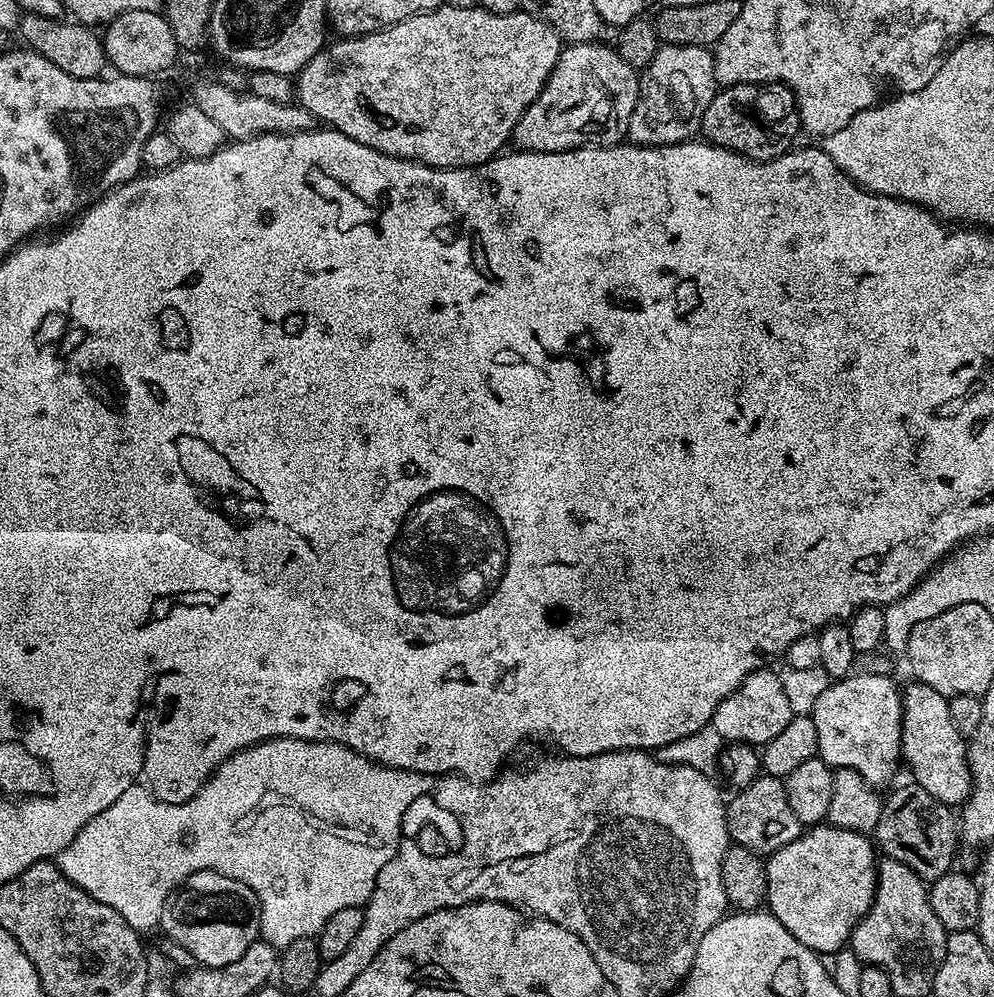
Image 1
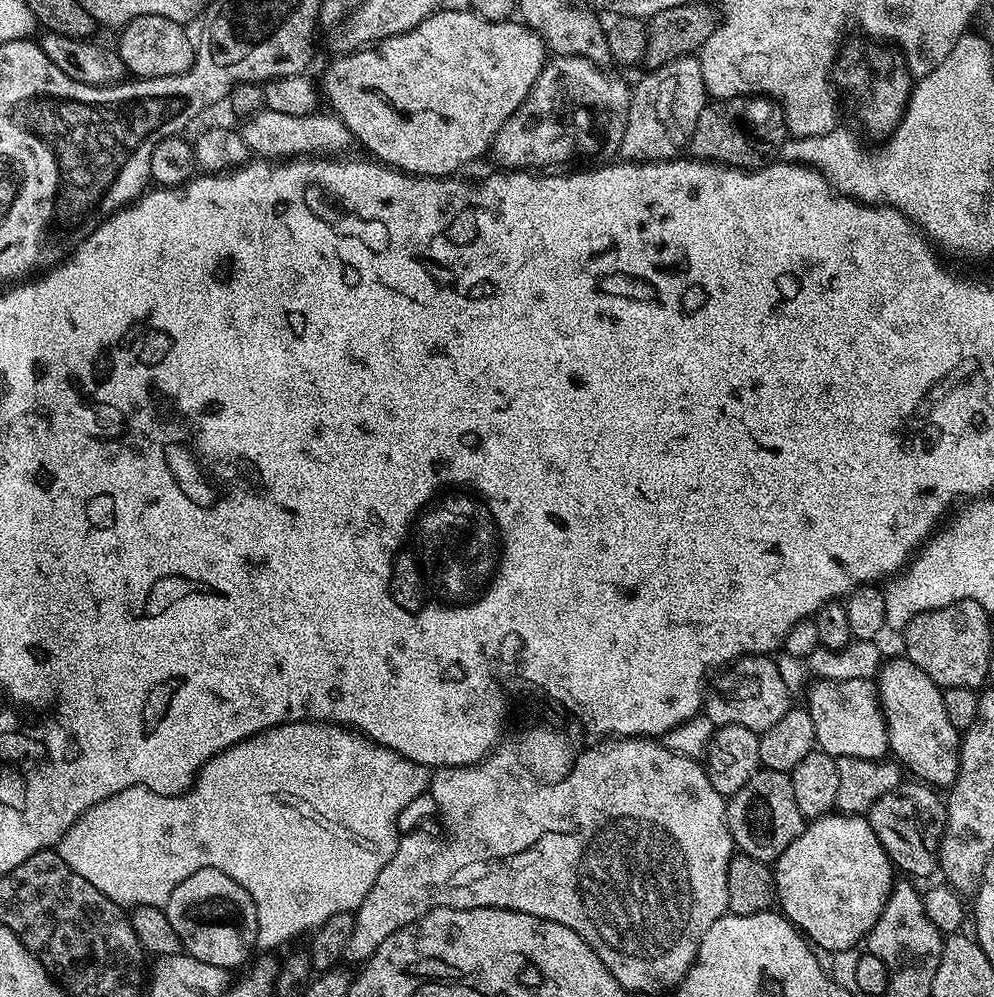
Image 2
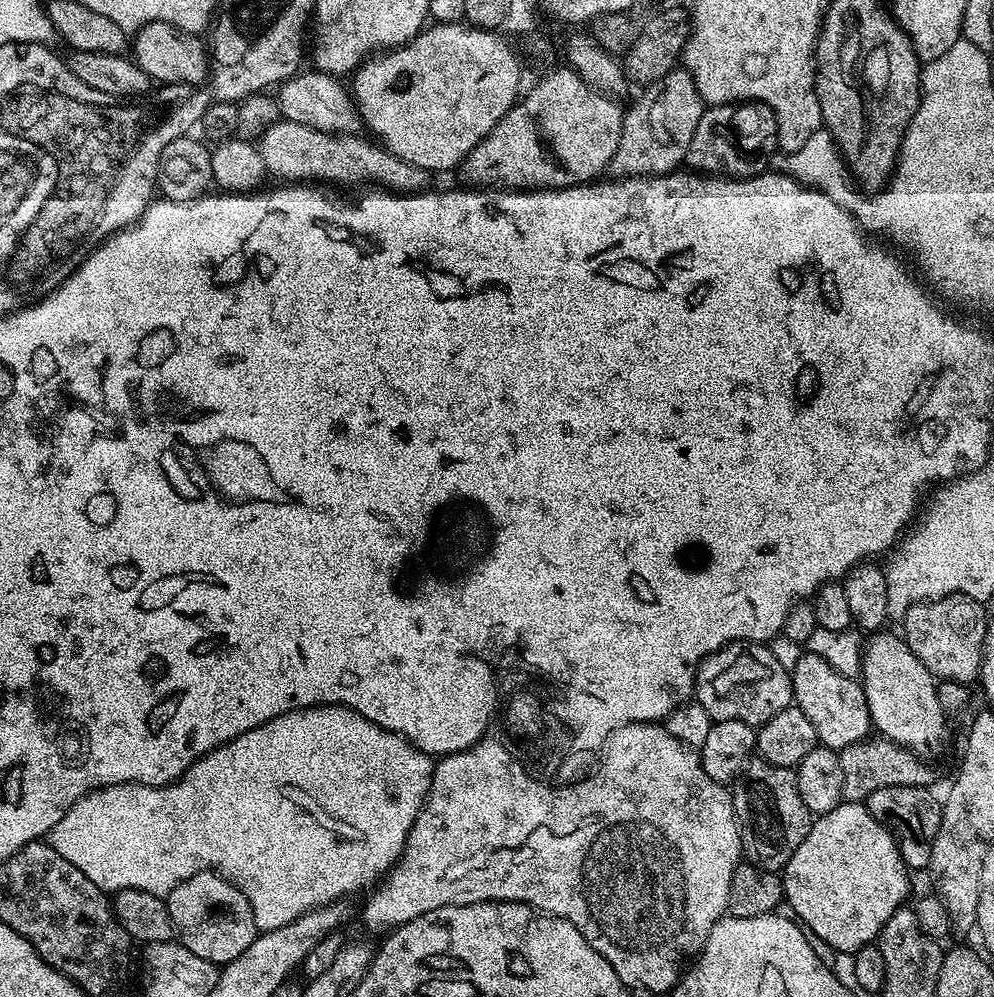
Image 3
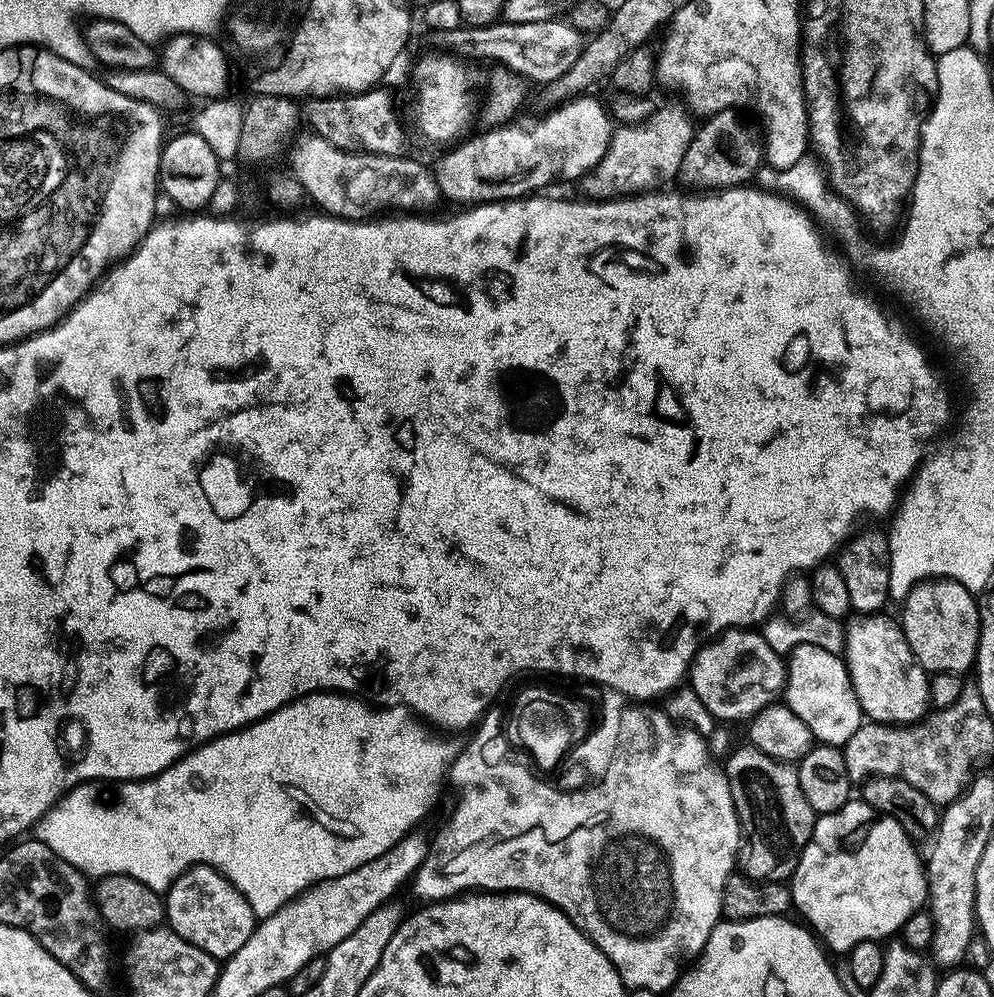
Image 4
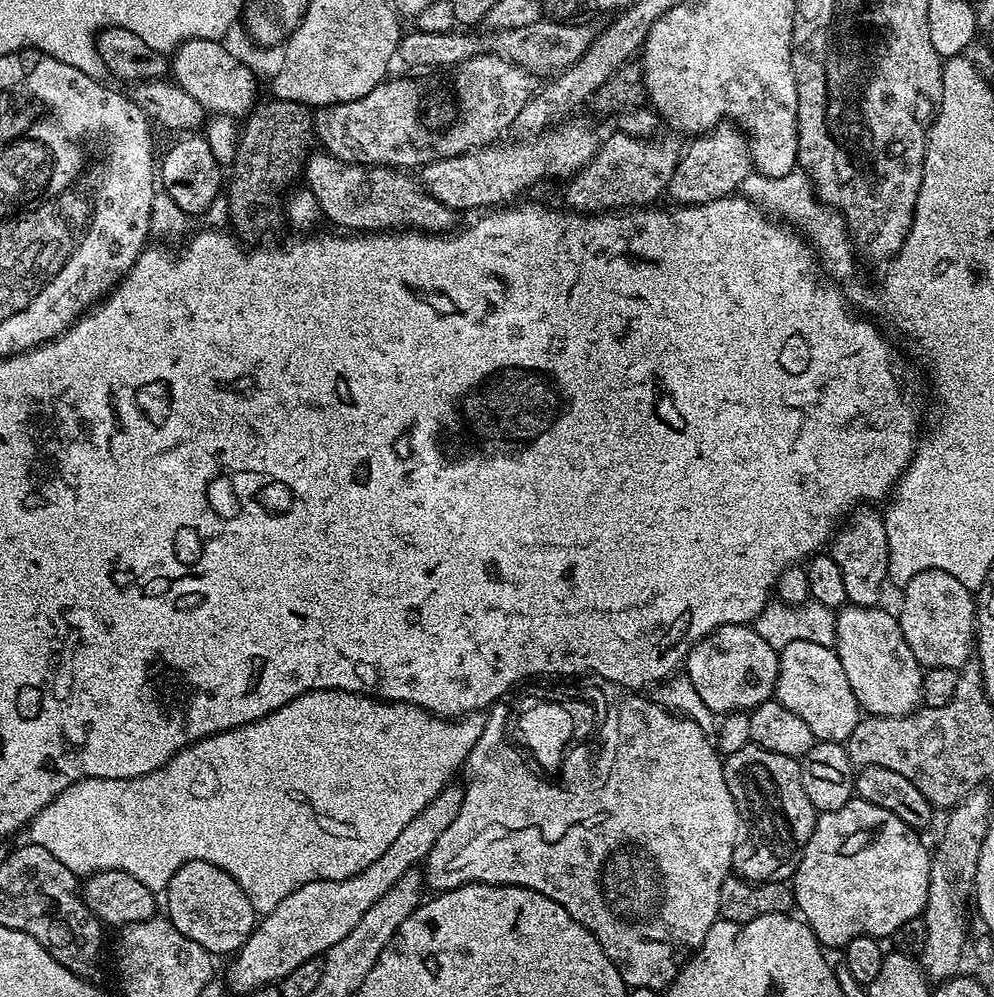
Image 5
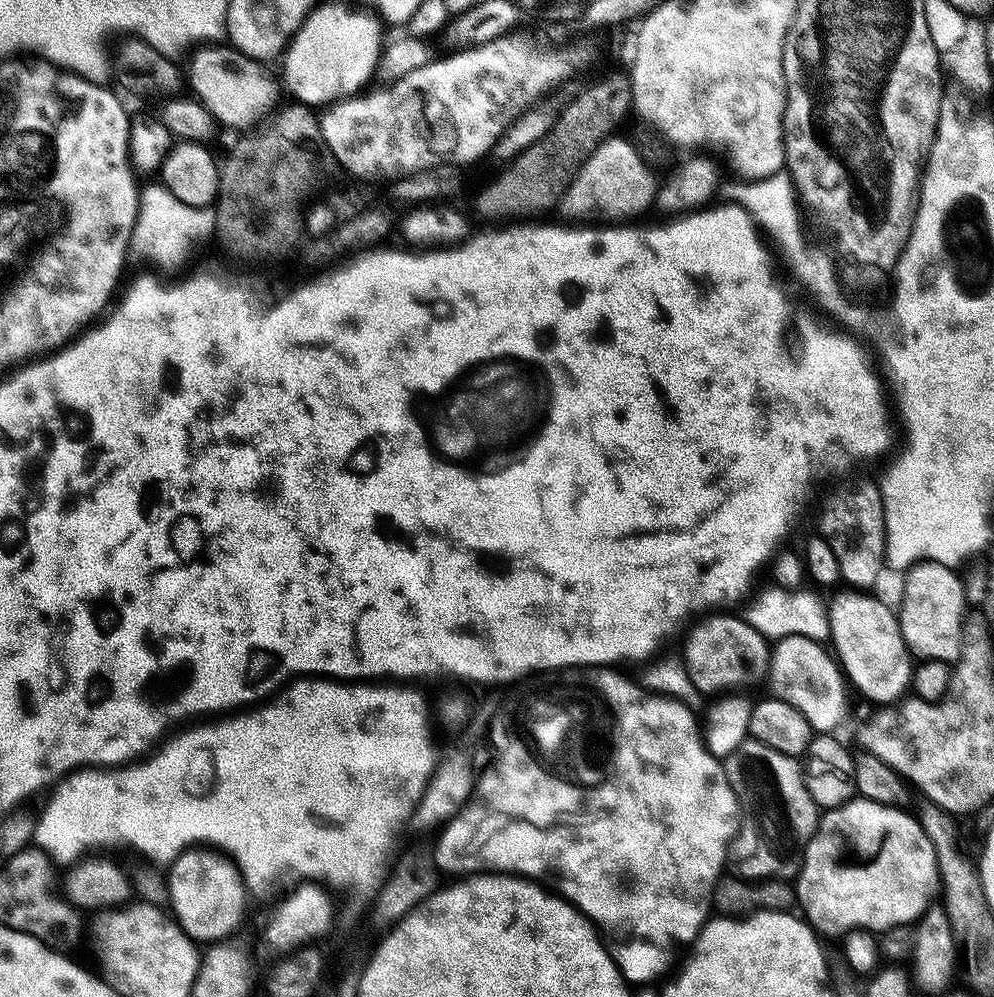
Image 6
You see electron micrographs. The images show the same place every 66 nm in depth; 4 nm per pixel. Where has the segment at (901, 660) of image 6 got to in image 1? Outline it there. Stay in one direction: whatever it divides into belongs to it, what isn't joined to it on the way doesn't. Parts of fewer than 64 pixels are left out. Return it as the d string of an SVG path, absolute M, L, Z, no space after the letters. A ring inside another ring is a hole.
M912 682L902 692L904 713L902 714L902 738L900 754L903 763L908 763L912 771L911 779L930 798L949 806L963 805L972 789L972 779L968 769L968 746L966 738L958 734L954 721L950 718L949 697L930 690L930 686Z

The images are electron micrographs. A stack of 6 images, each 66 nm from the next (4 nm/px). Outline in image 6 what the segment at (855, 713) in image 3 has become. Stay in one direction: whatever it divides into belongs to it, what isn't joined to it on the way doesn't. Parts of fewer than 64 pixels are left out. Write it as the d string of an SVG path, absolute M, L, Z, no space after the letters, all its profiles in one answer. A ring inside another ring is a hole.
M808 637L777 639L770 652L770 667L766 677L767 691L780 692L777 700L790 702L790 706L794 706L804 715L806 722L810 722L816 734L835 733L835 728L843 722L848 712L846 678L833 653L824 647L821 641Z

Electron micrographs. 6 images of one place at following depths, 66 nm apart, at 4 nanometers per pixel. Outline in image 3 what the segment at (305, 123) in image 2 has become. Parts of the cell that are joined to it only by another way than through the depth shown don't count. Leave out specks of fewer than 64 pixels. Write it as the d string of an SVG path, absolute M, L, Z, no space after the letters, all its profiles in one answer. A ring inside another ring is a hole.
M281 118L258 137L258 147L267 171L272 176L281 176L279 179L284 182L368 184L364 186L379 186L401 194L423 192L429 187L429 172L398 158L379 143L362 137L360 134L323 132Z

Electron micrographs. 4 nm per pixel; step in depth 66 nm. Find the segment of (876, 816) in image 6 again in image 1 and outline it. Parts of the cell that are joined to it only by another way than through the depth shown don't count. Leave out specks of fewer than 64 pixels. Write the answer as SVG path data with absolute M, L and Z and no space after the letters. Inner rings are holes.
M827 822L809 827L801 831L794 842L782 846L767 857L767 911L778 922L782 922L782 926L786 926L786 930L790 930L790 934L794 934L794 938L798 938L798 942L802 942L802 946L810 951L817 954L836 952L843 944L845 947L851 941L856 923L867 914L874 902L877 867L877 849L865 833L842 830Z

